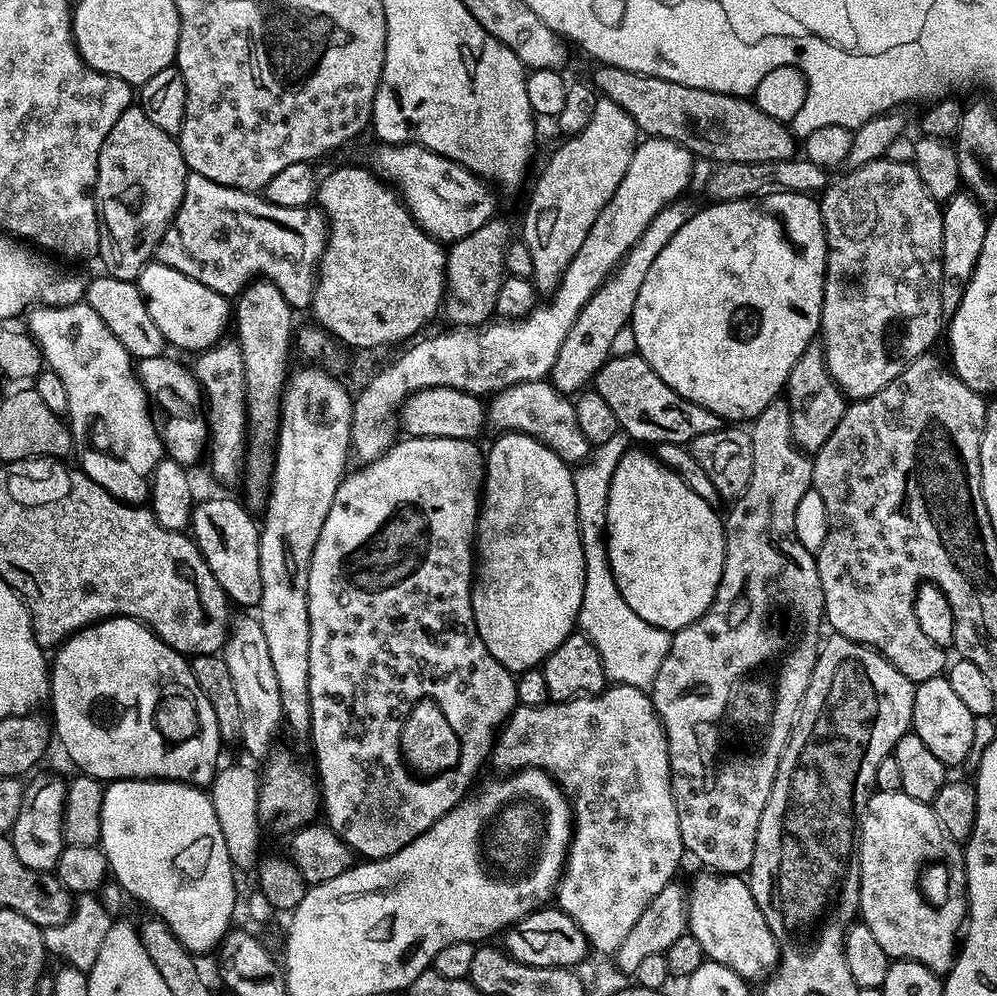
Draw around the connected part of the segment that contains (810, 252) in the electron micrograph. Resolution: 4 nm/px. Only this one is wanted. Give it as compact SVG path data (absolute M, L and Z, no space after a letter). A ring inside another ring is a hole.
M772 190L759 199L721 200L712 202L709 208L693 211L691 218L666 242L666 246L654 258L646 278L636 295L630 326L634 330L636 352L645 360L675 392L680 392L695 404L706 406L718 414L724 422L751 422L766 406L781 395L788 383L788 375L798 362L798 358L813 343L820 330L822 314L822 294L824 293L824 268L828 265L828 238L824 230L824 220L820 217L820 205L811 195L787 190Z

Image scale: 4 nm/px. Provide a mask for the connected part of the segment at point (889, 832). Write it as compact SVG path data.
M899 790L874 792L864 804L864 813L860 812L858 816L859 919L893 957L917 960L933 972L943 973L954 959L958 933L962 928L962 900L961 897L959 900L952 896L956 876L958 880L958 868L957 865L956 868L952 865L952 860L948 857L949 841L944 827L933 812L931 803L910 798L910 794Z

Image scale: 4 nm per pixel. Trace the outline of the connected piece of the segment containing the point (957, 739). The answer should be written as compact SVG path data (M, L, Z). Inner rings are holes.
M933 674L915 685L911 731L915 732L918 738L922 738L927 748L938 759L943 760L945 765L952 766L955 760L962 759L964 754L971 750L972 739L976 736L976 724L977 717L972 715L966 702L962 702L962 698L954 694L947 675Z

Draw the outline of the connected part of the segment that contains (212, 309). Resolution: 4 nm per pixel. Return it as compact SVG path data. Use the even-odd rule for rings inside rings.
M149 262L140 269L134 283L146 302L146 310L150 310L150 318L154 318L154 326L171 347L211 349L221 339L224 327L229 327L230 304L226 297L170 266Z

